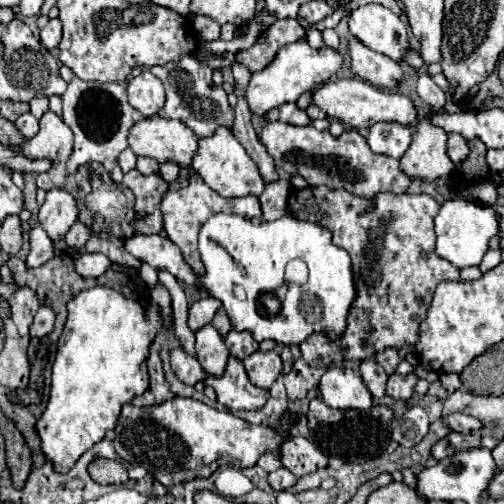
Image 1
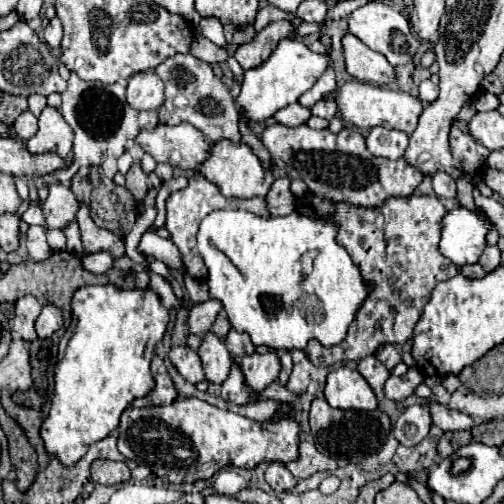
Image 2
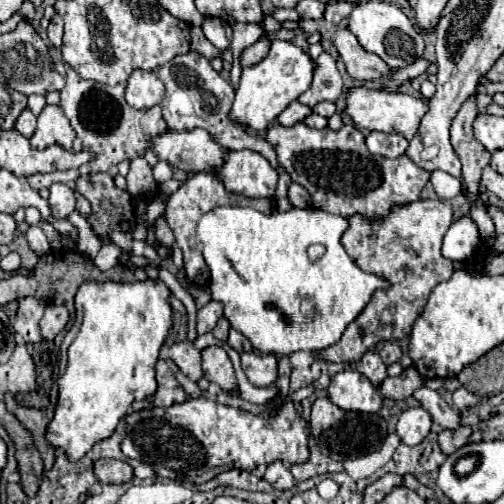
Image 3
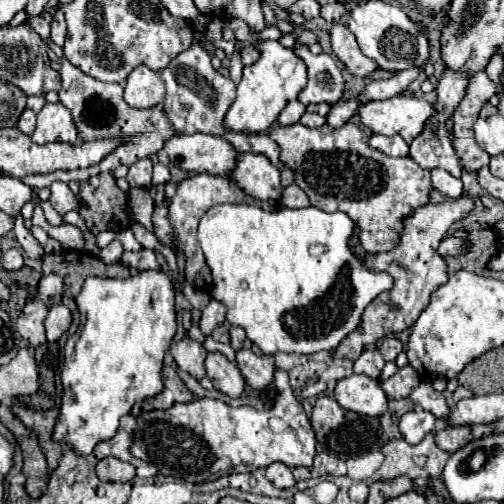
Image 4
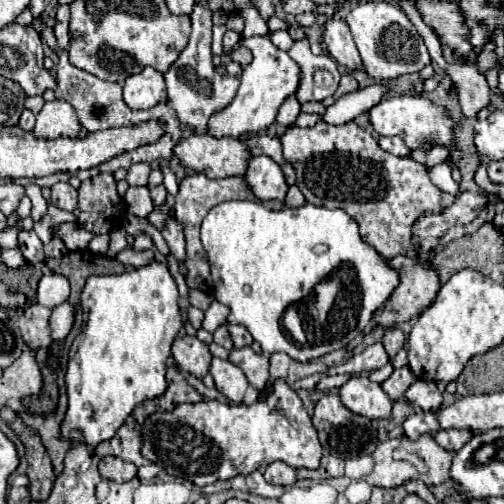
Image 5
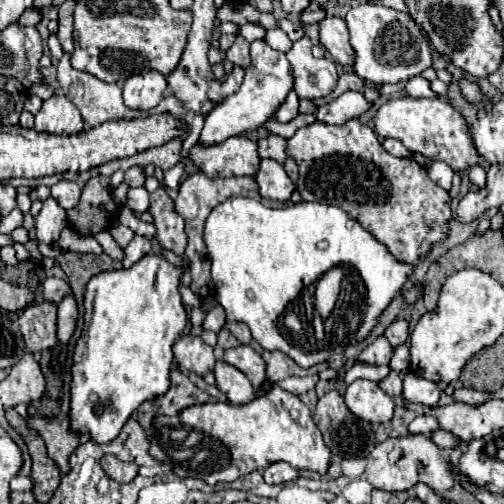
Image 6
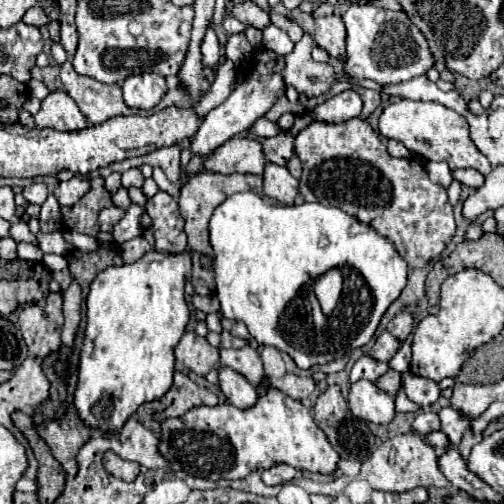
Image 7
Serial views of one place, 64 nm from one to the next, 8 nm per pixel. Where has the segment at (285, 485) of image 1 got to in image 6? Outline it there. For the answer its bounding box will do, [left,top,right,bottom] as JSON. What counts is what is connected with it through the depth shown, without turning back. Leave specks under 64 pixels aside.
[264,462,298,484]

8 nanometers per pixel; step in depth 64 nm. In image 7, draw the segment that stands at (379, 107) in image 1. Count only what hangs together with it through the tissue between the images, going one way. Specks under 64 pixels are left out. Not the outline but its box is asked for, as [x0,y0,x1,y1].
[378,100,492,176]

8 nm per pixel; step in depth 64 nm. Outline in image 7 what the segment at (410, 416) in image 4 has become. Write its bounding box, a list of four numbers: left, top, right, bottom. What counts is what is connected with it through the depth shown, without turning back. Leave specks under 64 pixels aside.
[412,410,440,436]

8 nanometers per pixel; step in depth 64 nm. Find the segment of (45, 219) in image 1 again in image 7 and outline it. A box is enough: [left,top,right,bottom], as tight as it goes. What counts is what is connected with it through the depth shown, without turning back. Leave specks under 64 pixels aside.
[54,176,90,206]

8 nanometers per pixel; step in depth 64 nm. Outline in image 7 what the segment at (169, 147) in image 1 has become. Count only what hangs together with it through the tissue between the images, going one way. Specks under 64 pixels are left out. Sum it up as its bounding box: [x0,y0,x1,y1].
[204,138,268,174]

